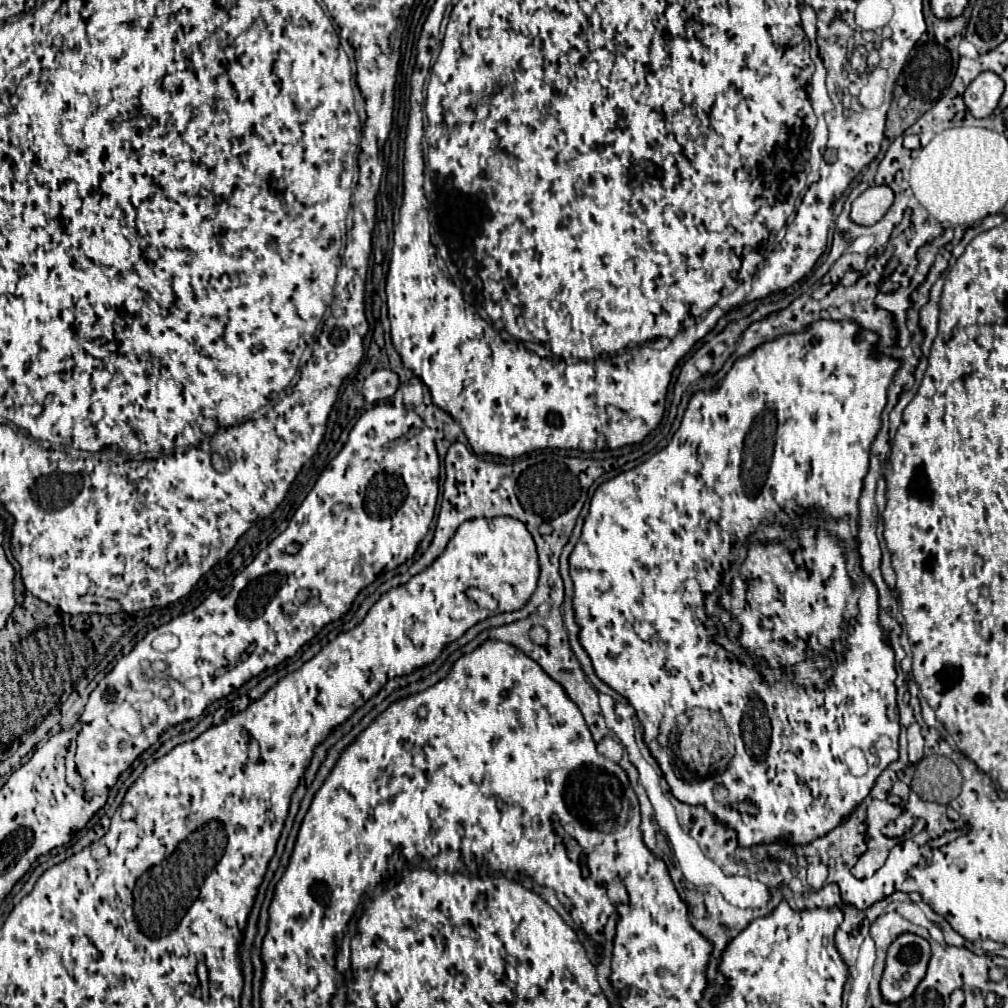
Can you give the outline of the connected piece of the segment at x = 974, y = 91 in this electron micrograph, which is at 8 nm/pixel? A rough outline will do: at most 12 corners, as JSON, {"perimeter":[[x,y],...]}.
{"perimeter":[[984,71],[966,87],[964,103],[976,119],[996,109],[1004,81]]}

